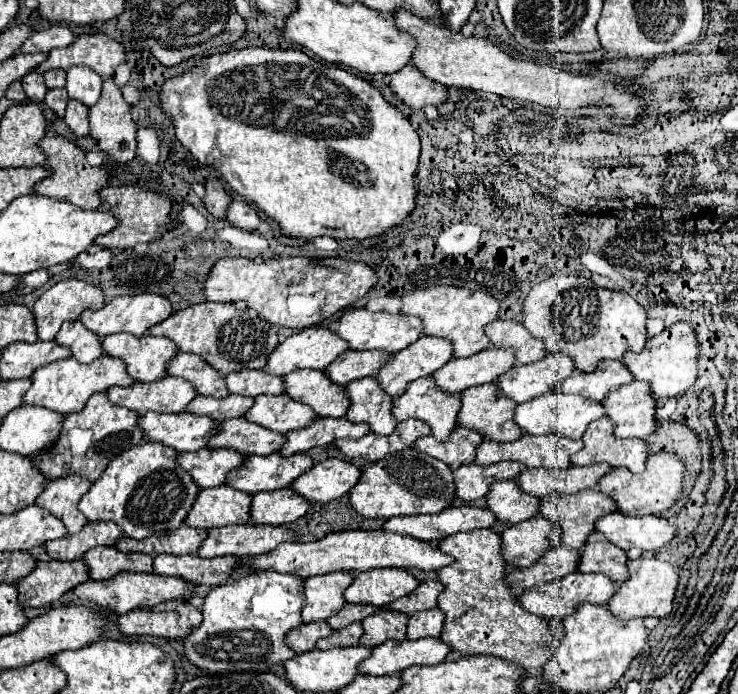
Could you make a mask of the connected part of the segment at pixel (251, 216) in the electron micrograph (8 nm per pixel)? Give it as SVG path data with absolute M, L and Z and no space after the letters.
M232 201L228 205L228 211L226 211L226 221L238 229L244 229L244 231L256 231L258 223L260 223L260 217L258 217L258 211L254 207L250 207L246 201Z

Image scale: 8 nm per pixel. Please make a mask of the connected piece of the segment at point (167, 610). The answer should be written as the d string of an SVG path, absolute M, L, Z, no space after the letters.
M168 601L168 603L160 603L160 605L152 607L150 611L134 609L134 611L126 613L126 615L118 615L118 627L120 627L120 631L124 635L154 635L154 637L166 637L166 639L184 639L200 623L202 623L202 613L196 607L192 607L190 603L186 603L186 601Z

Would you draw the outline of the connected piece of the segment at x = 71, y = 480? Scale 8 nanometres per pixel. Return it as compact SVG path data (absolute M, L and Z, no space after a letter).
M68 475L48 481L44 493L36 499L36 505L48 509L52 515L64 521L70 533L78 533L88 519L78 511L82 495L90 489L90 481L78 475Z

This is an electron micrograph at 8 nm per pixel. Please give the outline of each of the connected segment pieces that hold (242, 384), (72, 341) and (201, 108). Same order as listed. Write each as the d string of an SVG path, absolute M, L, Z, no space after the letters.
M244 369L238 373L230 373L230 375L226 375L226 383L228 383L230 393L246 395L246 397L258 397L262 393L282 395L286 391L282 377L270 375L266 371Z
M80 321L62 323L56 341L64 347L70 347L72 357L76 357L80 363L92 363L98 357L104 357L102 339L90 329L86 329Z
M248 47L248 49L232 49L228 53L206 57L198 61L198 65L192 71L166 81L162 87L160 101L162 101L162 109L170 113L172 117L178 141L200 161L200 165L218 169L222 177L226 179L226 183L238 195L252 201L260 211L264 211L268 219L276 221L280 227L280 233L286 237L314 239L314 237L328 235L340 241L346 241L346 239L362 241L368 237L384 235L388 229L402 225L402 221L416 207L416 193L418 193L416 171L418 171L418 157L420 157L420 137L410 125L410 121L394 105L390 105L374 85L370 85L362 77L354 75L348 69L314 61L300 49L282 51L282 49Z

